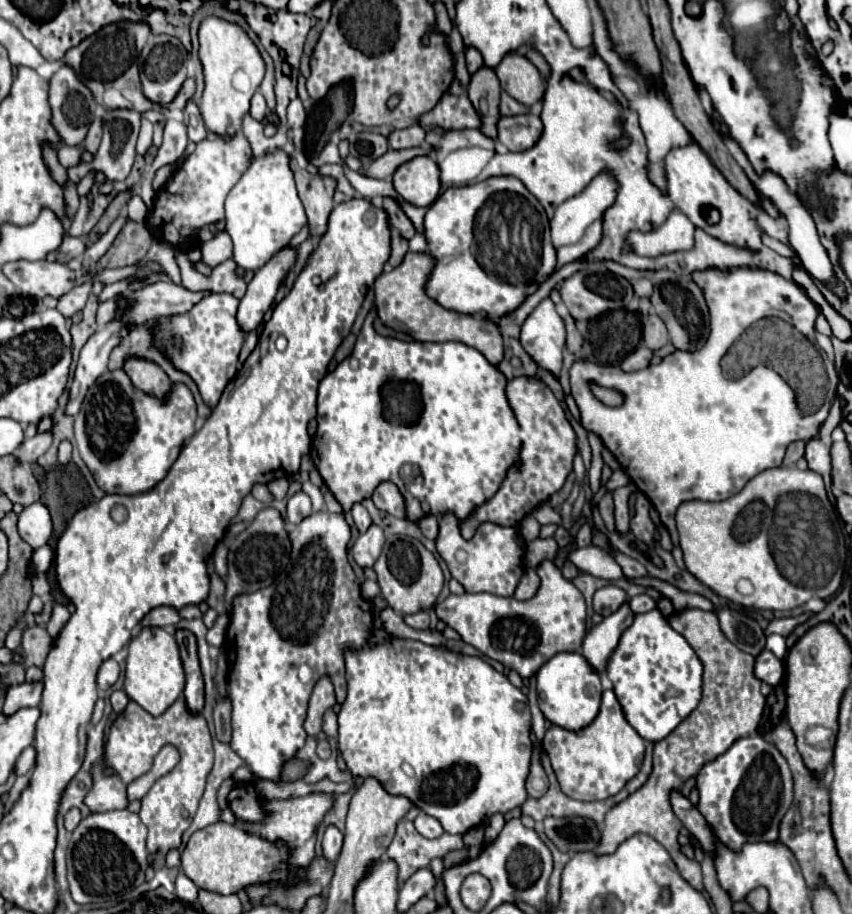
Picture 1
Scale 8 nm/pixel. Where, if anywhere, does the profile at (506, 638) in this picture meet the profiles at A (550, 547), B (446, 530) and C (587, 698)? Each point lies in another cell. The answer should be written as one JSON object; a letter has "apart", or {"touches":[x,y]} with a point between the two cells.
{"A":{"touches":[544,559]},"B":{"touches":[490,593]},"C":{"touches":[555,655]}}

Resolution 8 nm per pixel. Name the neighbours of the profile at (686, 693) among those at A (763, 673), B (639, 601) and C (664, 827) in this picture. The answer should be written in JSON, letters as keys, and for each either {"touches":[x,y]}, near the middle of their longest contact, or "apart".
{"A":"apart","B":{"touches":[646,611]},"C":{"touches":[701,677]}}

